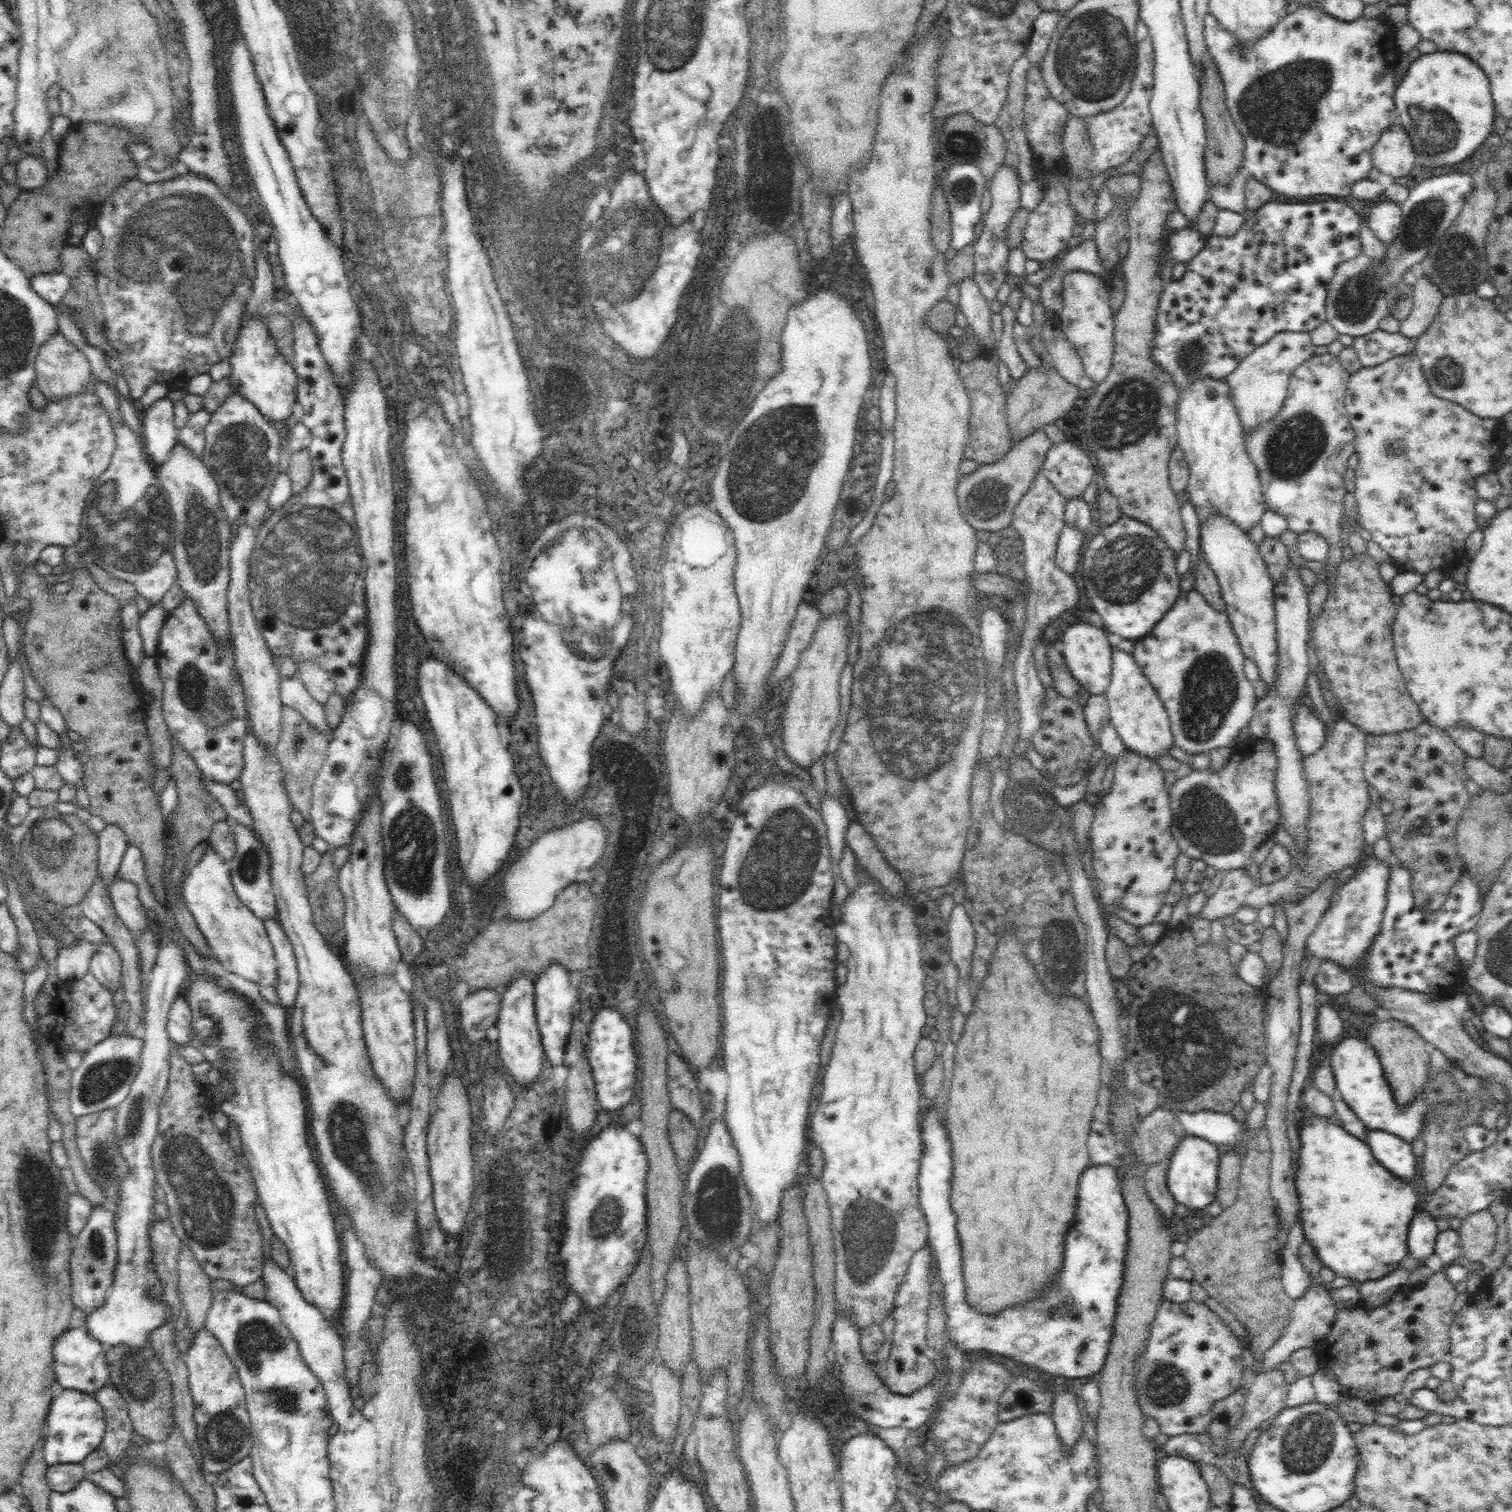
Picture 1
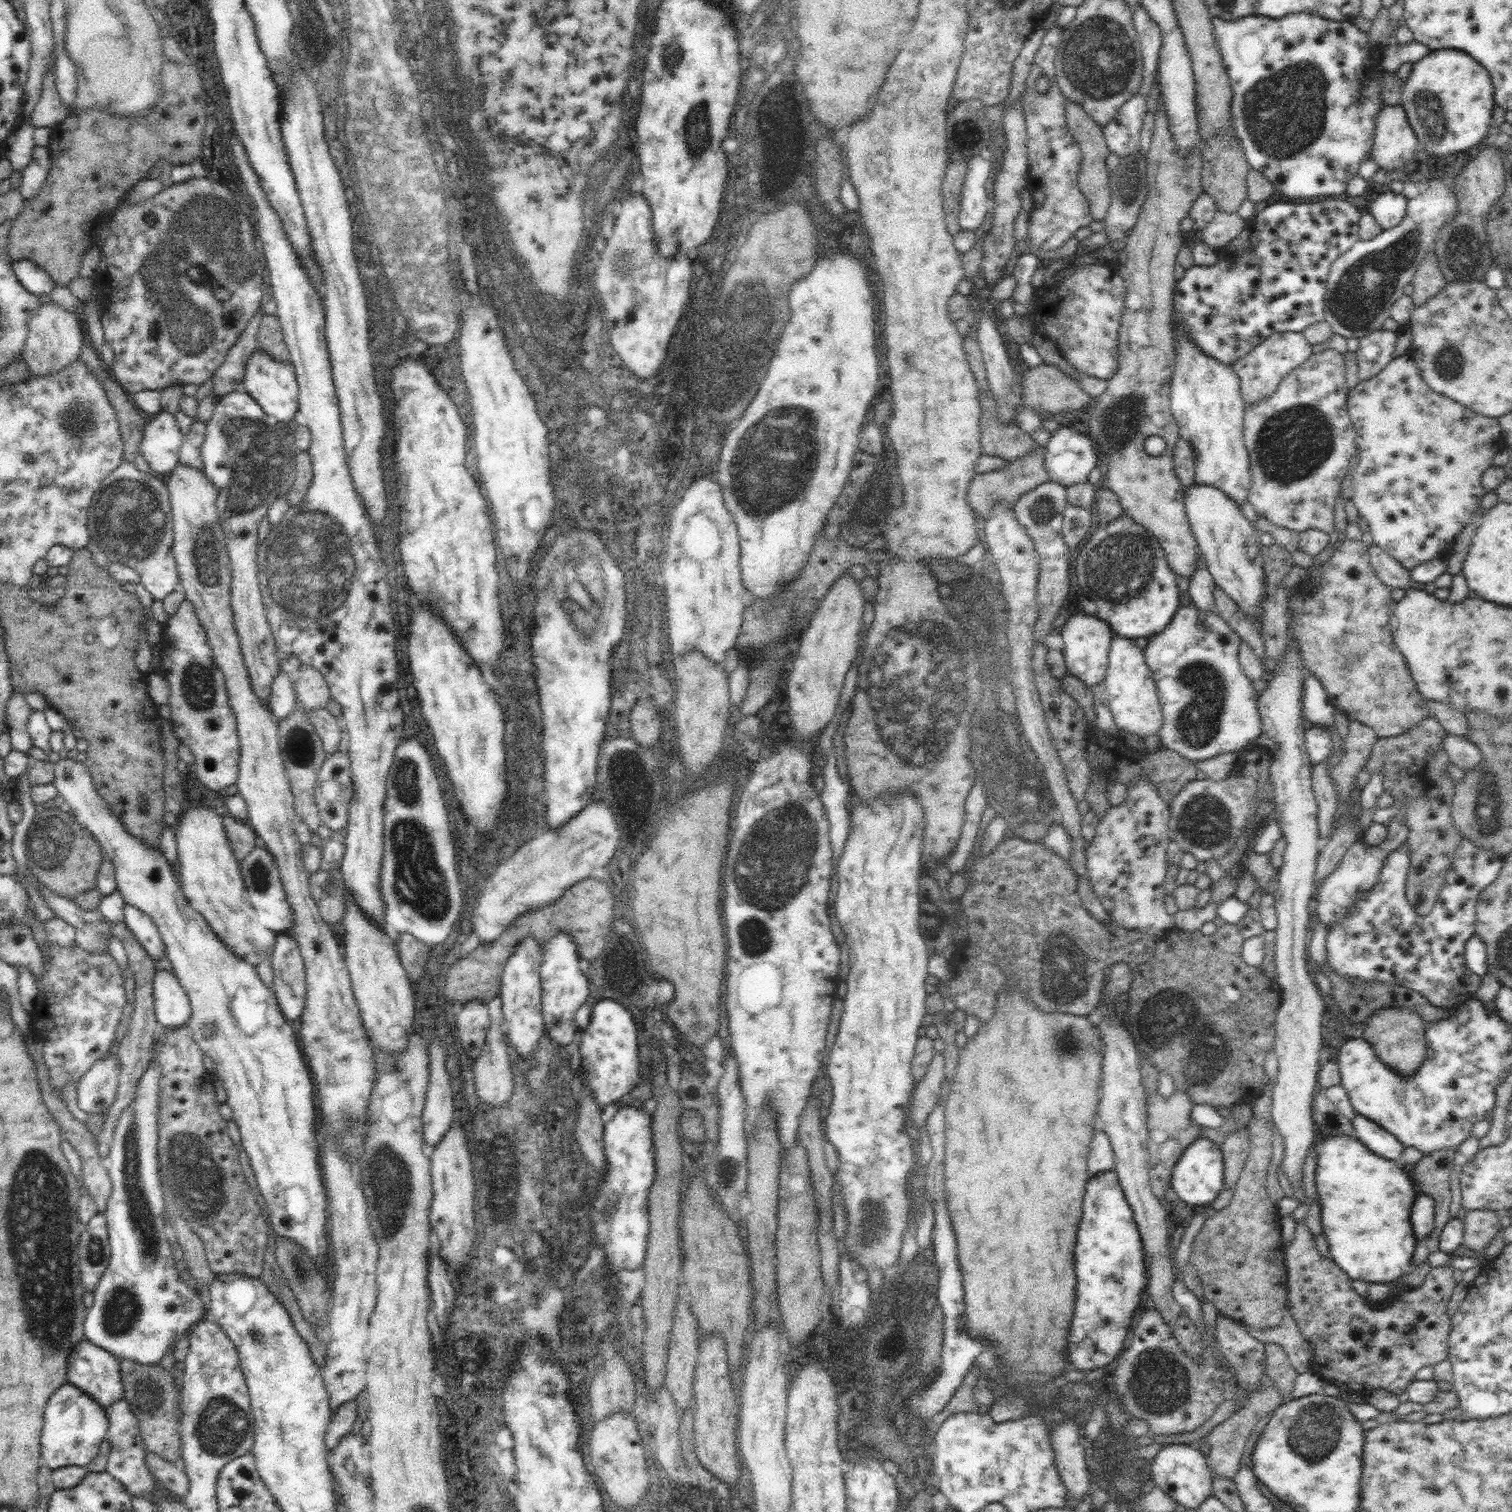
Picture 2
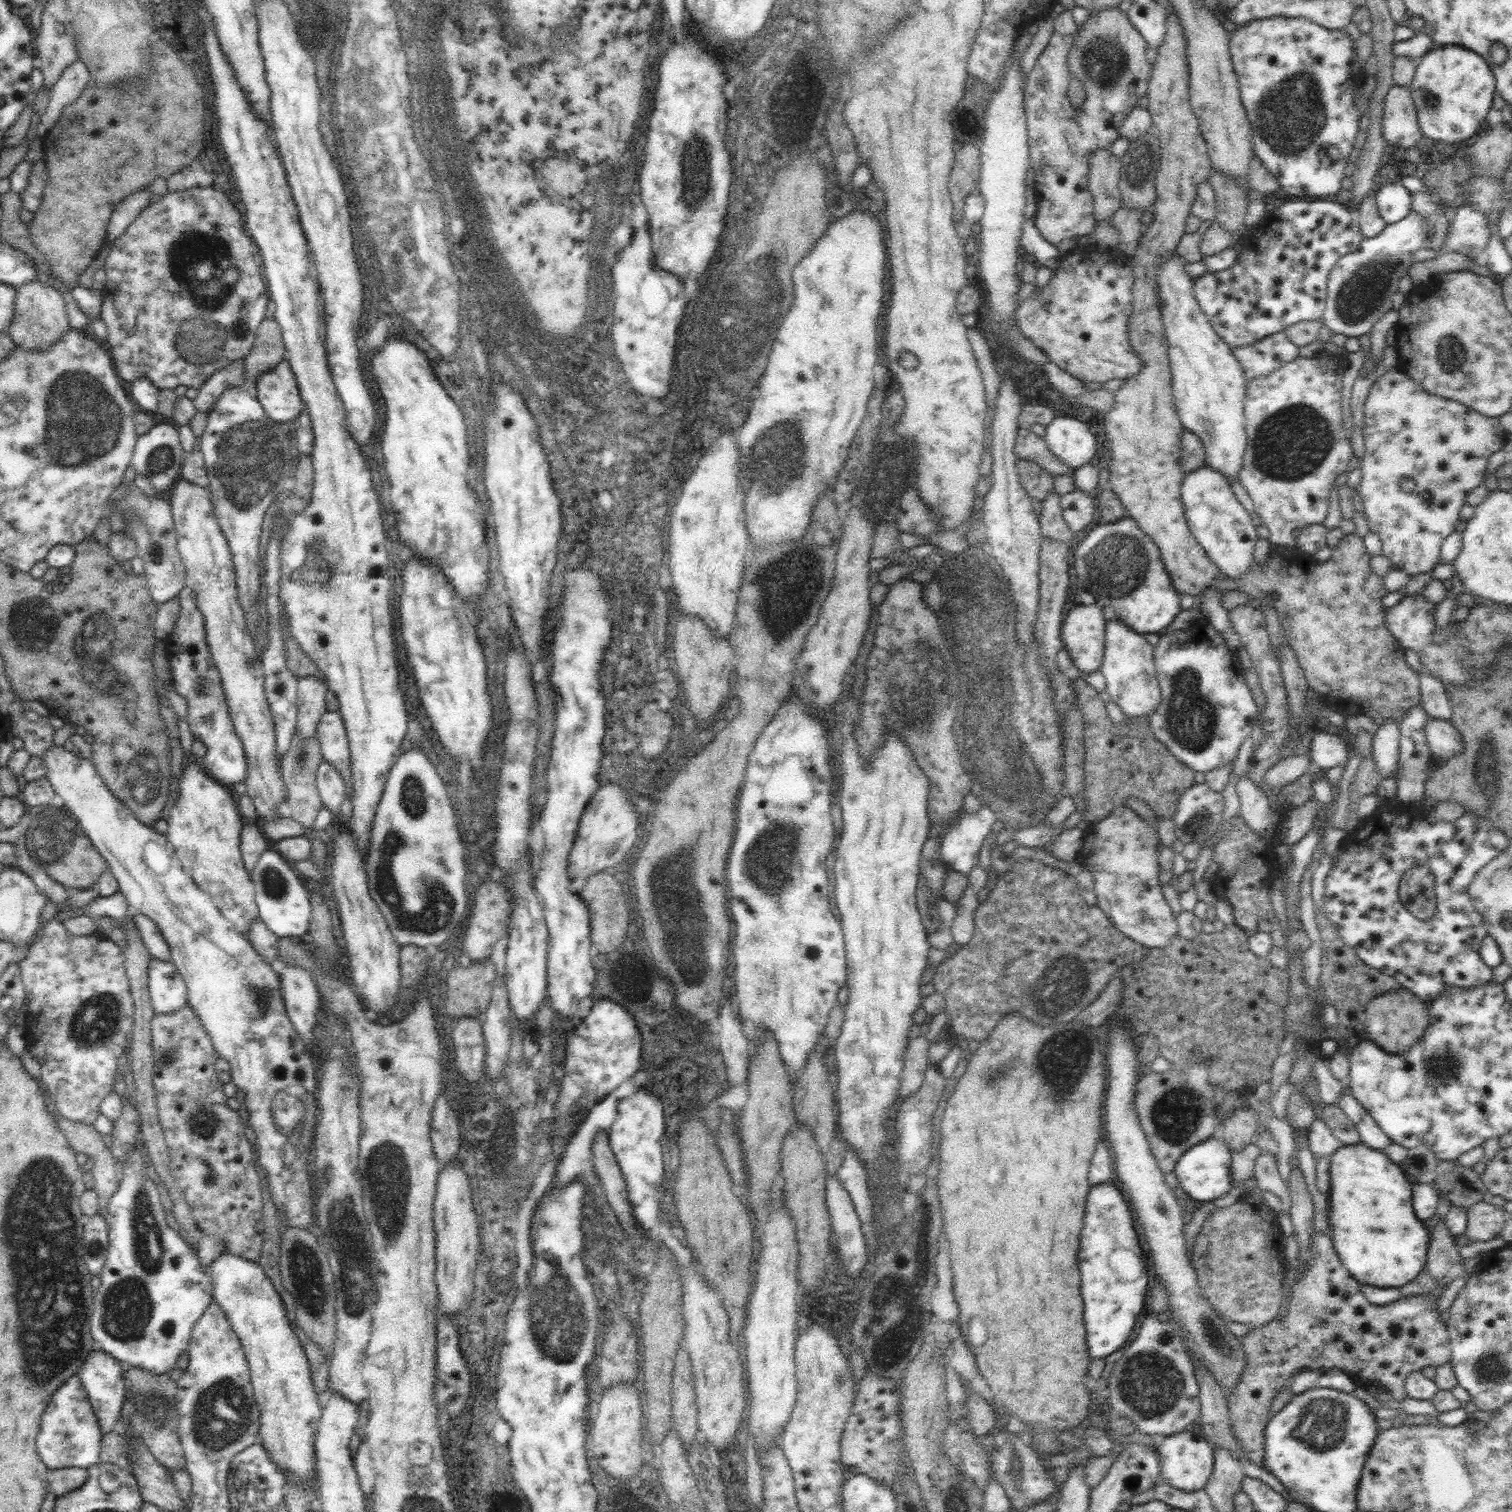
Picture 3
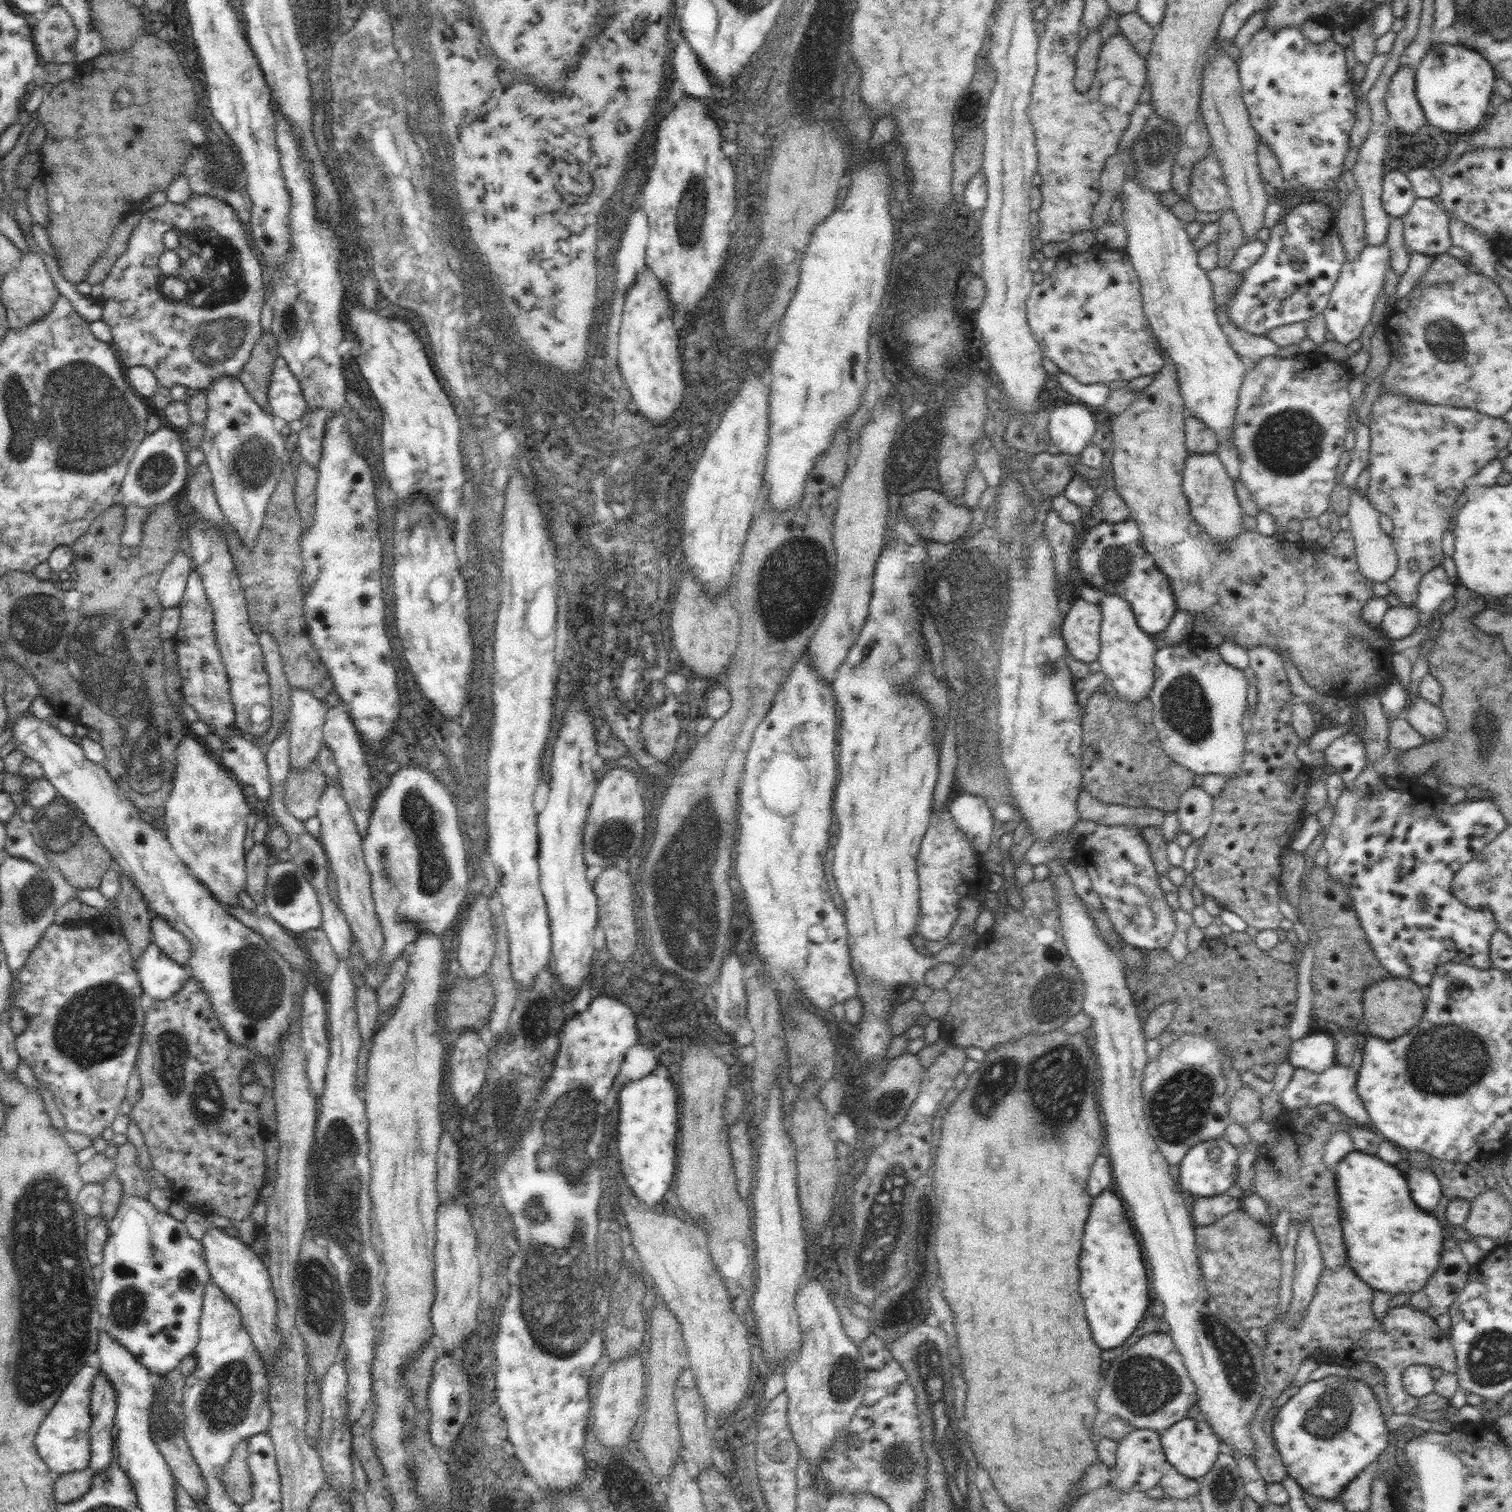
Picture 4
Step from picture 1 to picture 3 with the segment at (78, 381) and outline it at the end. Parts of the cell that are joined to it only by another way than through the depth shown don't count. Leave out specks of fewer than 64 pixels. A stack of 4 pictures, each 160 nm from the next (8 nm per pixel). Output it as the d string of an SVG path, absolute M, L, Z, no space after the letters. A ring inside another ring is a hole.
M36 278L36 281L15 288L15 291L16 307L8 333L17 346L24 350L48 350L65 332L72 329L66 304L59 290L42 285Z

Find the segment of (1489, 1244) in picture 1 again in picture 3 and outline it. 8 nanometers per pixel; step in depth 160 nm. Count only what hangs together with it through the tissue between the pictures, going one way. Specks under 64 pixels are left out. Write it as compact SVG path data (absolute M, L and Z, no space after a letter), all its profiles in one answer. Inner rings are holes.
M1485 1199L1467 1209L1466 1235L1472 1242L1487 1242L1501 1236L1508 1214Z

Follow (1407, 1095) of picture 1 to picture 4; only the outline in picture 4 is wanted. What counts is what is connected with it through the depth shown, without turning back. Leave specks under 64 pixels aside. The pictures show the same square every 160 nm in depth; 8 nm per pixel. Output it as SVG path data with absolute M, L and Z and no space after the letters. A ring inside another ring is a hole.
M1392 975L1371 984L1363 992L1363 1020L1369 1031L1384 1040L1392 1040L1406 1034L1421 1021L1425 1009L1426 994L1422 994L1422 987L1409 978L1398 978Z

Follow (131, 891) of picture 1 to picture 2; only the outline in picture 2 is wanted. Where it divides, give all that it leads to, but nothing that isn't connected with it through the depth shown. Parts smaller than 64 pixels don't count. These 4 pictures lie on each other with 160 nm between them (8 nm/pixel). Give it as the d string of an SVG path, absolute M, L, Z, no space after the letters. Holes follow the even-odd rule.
M125 903L123 913L123 920L127 927L146 949L146 952L158 964L164 963L165 944L151 916L128 903Z

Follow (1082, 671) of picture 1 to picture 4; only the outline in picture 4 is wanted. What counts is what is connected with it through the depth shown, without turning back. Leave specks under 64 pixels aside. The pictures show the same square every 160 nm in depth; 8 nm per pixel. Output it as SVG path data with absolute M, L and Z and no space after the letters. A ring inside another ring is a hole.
M1082 597L1071 603L1061 633L1068 652L1076 660L1090 664L1099 657L1101 616L1101 606L1098 603L1088 603Z

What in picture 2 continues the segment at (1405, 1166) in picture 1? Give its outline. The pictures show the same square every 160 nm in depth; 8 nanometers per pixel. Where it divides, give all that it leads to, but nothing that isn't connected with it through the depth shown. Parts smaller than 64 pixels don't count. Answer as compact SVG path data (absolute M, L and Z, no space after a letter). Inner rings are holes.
M1357 1114L1351 1123L1354 1135L1372 1152L1402 1164L1405 1146L1393 1134L1361 1114Z

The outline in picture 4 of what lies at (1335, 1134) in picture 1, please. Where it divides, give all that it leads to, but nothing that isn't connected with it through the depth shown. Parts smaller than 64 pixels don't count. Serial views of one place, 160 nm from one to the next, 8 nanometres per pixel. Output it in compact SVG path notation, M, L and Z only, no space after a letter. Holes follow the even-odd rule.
M1354 1149L1342 1157L1334 1171L1340 1196L1344 1245L1350 1267L1374 1290L1381 1290L1391 1295L1422 1291L1428 1278L1432 1276L1432 1272L1436 1272L1442 1260L1445 1234L1436 1216L1432 1212L1420 1209L1414 1203L1408 1190L1407 1174L1404 1176L1396 1164L1393 1165L1376 1155Z

